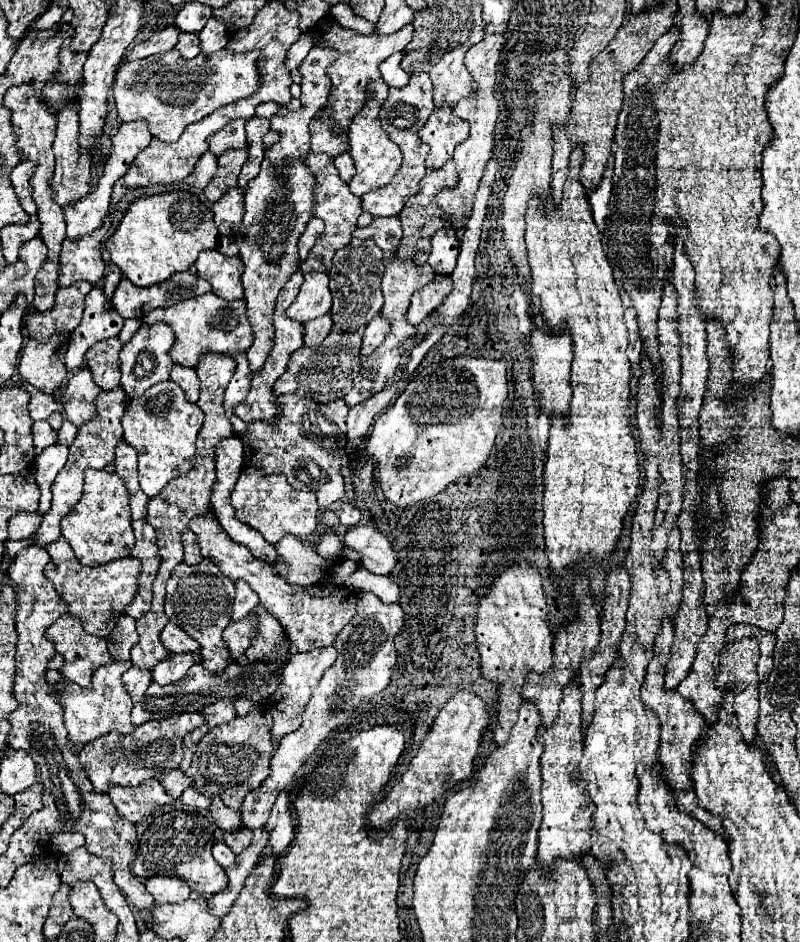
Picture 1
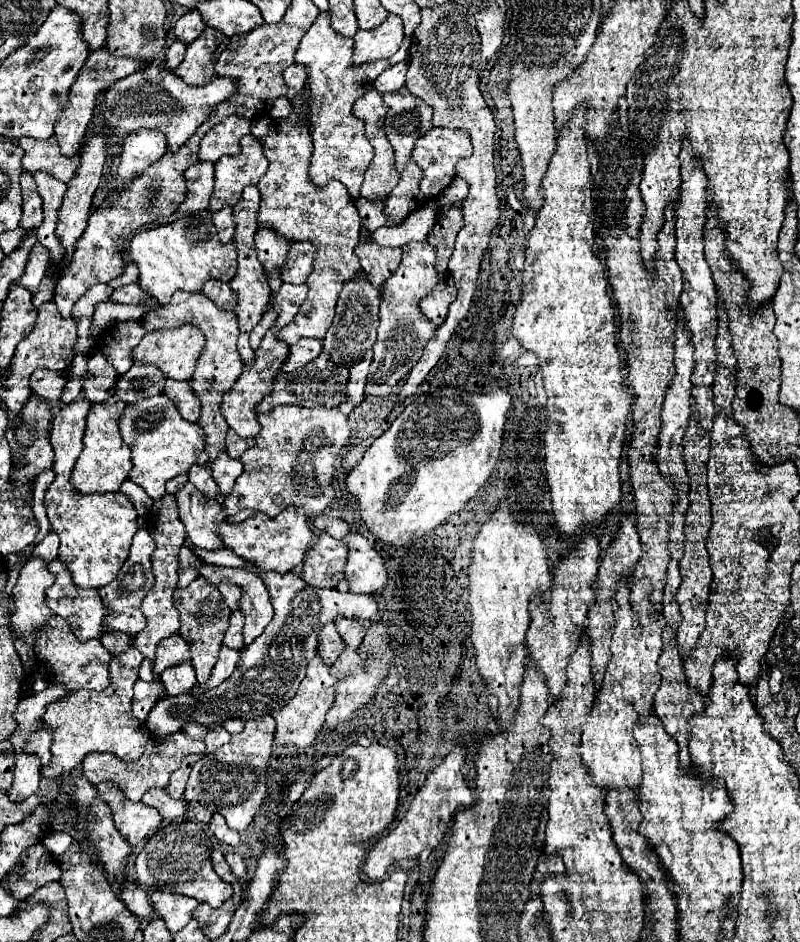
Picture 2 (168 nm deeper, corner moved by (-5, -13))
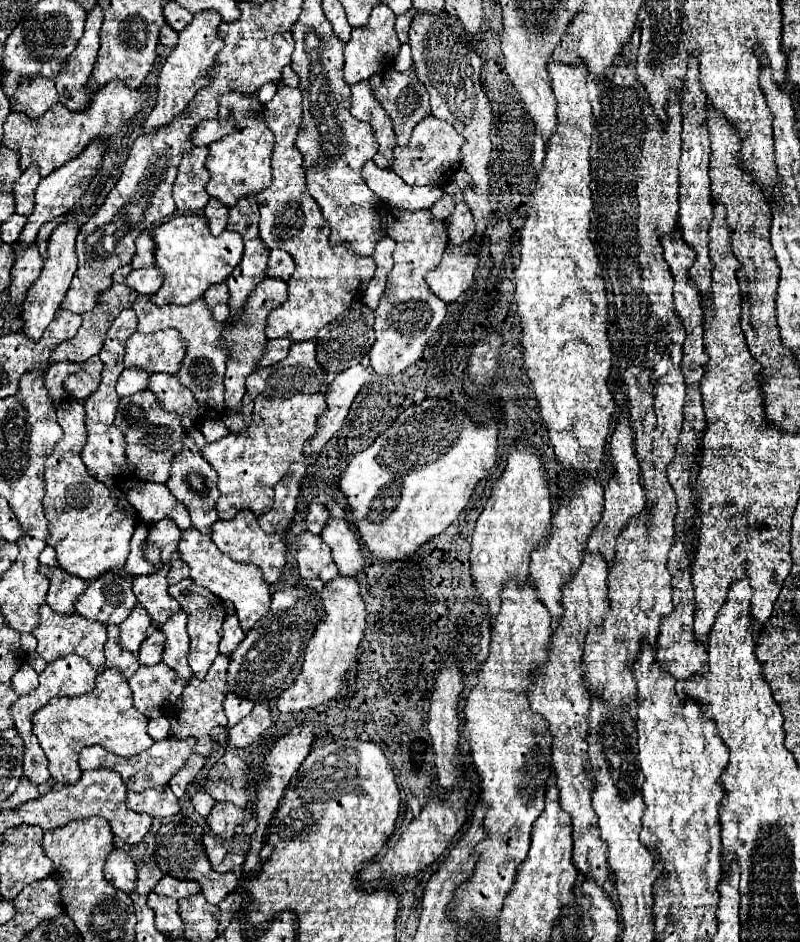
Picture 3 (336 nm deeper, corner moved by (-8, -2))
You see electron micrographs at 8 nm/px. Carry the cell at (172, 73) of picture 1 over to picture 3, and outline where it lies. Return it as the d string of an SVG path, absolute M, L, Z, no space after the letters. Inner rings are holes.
M113 80L111 84L107 84L105 88L101 88L95 94L95 98L91 100L91 108L87 108L87 112L71 112L71 110L63 108L63 104L55 104L39 120L31 120L27 114L11 112L5 122L3 146L19 152L21 170L27 170L29 164L37 162L39 172L45 178L53 170L61 168L67 160L79 156L91 140L109 138L111 134L119 132L121 126L129 118L133 118L139 110L147 108L151 98L153 98L153 92L131 90L121 80Z

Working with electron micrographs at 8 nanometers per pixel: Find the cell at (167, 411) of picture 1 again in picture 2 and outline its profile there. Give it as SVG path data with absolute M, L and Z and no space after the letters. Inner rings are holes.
M164 393L158 397L140 399L138 403L128 405L122 419L120 419L120 435L130 445L130 451L132 451L132 465L134 467L132 467L128 479L132 479L136 485L140 485L154 501L164 497L164 485L172 477L184 475L198 461L198 455L204 453L204 447L206 447L206 435L204 435L202 427L198 423L184 421L184 417L176 411L176 405Z

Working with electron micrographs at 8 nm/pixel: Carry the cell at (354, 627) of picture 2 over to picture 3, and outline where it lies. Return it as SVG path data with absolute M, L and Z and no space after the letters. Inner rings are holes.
M339 574L335 580L325 584L325 588L321 590L321 600L323 600L323 620L317 624L315 634L307 644L301 674L297 676L293 686L287 688L277 700L277 704L281 702L281 708L285 708L285 712L309 710L335 698L341 680L345 678L346 671L349 670L357 654L359 642L365 634L365 602L359 598L359 584L355 578Z

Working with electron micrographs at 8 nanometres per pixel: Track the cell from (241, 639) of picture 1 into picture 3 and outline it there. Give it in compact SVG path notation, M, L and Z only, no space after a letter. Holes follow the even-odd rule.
M219 654L215 658L215 664L211 664L205 680L191 678L187 688L183 690L183 696L175 702L175 708L171 708L169 714L167 714L167 718L171 722L169 738L171 740L195 738L197 744L195 744L193 752L199 754L199 756L209 756L213 752L215 740L211 738L211 730L215 726L227 726L227 716L223 712L223 700L225 700L225 692L227 692L227 678L225 678L227 668L229 668L229 658Z

